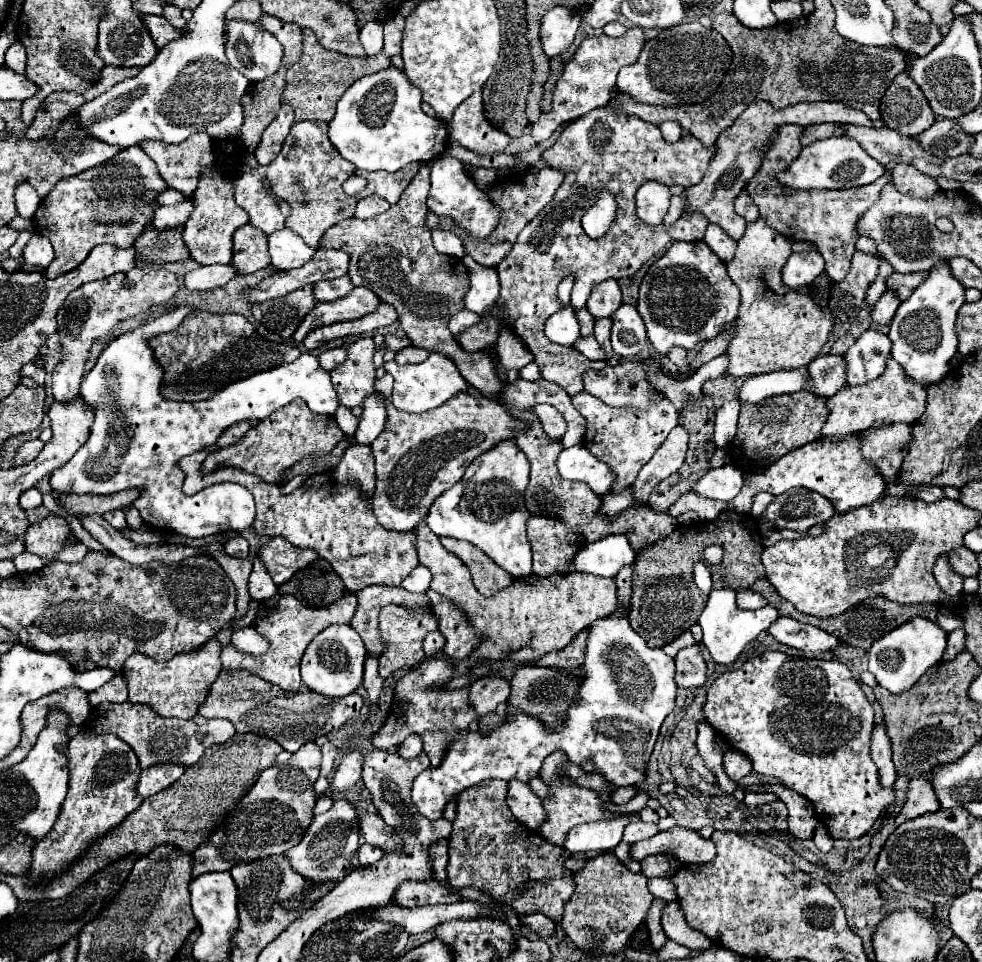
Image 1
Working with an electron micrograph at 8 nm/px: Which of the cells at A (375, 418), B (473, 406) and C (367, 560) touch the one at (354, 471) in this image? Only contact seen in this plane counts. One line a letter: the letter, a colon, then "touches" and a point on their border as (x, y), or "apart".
A: touches (361, 444)
B: touches (374, 468)
C: touches (352, 484)

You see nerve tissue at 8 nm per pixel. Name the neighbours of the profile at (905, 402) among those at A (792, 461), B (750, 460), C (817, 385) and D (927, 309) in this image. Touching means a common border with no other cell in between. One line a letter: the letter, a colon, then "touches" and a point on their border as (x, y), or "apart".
A: touches (840, 435)
B: touches (827, 416)
C: touches (836, 392)
D: touches (906, 375)

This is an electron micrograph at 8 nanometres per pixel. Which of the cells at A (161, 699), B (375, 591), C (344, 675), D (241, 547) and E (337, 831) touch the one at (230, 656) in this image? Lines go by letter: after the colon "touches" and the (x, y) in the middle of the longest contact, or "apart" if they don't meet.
A: touches (220, 657)
B: touches (356, 608)
C: touches (310, 642)
D: apart
E: apart

